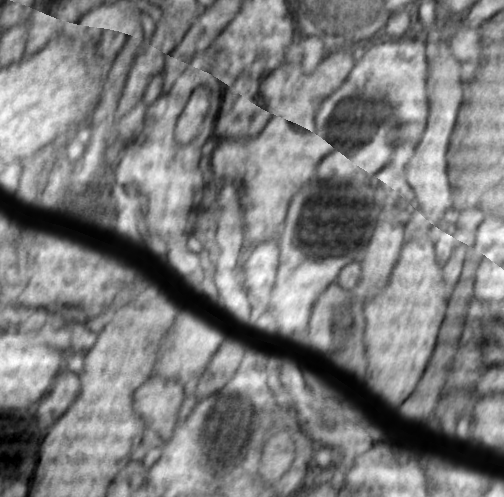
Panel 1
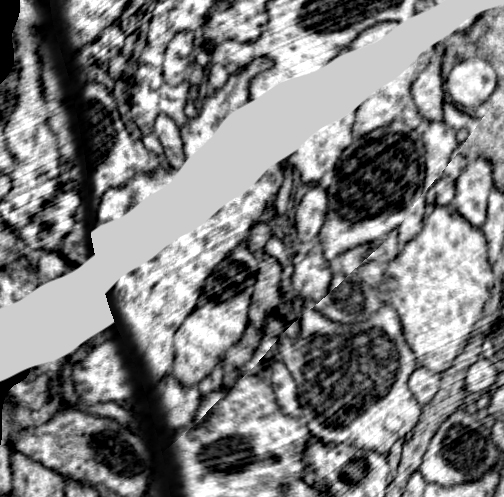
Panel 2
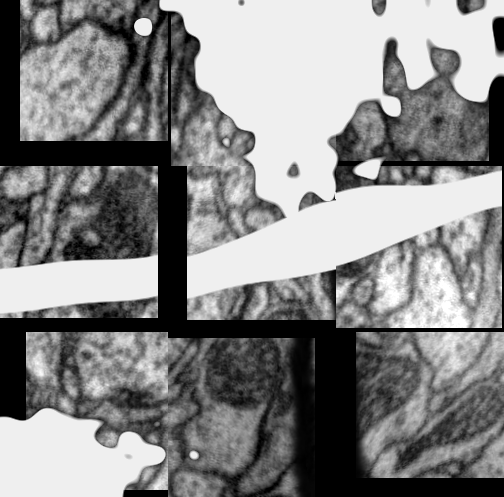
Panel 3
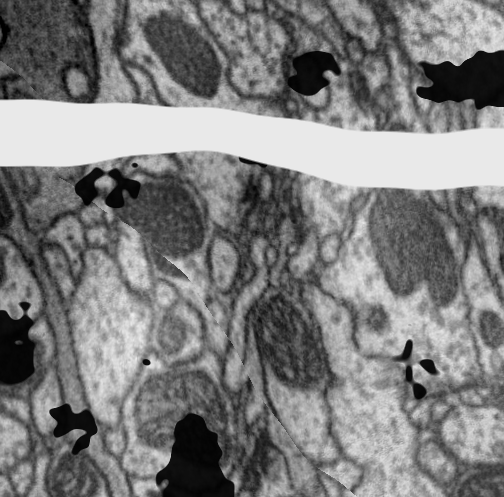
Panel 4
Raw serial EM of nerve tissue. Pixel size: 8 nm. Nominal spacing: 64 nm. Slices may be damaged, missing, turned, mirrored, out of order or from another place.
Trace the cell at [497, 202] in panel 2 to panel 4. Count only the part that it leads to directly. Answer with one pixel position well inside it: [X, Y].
[58, 266]

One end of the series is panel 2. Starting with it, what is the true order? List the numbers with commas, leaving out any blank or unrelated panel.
2, 4, 1, 3

